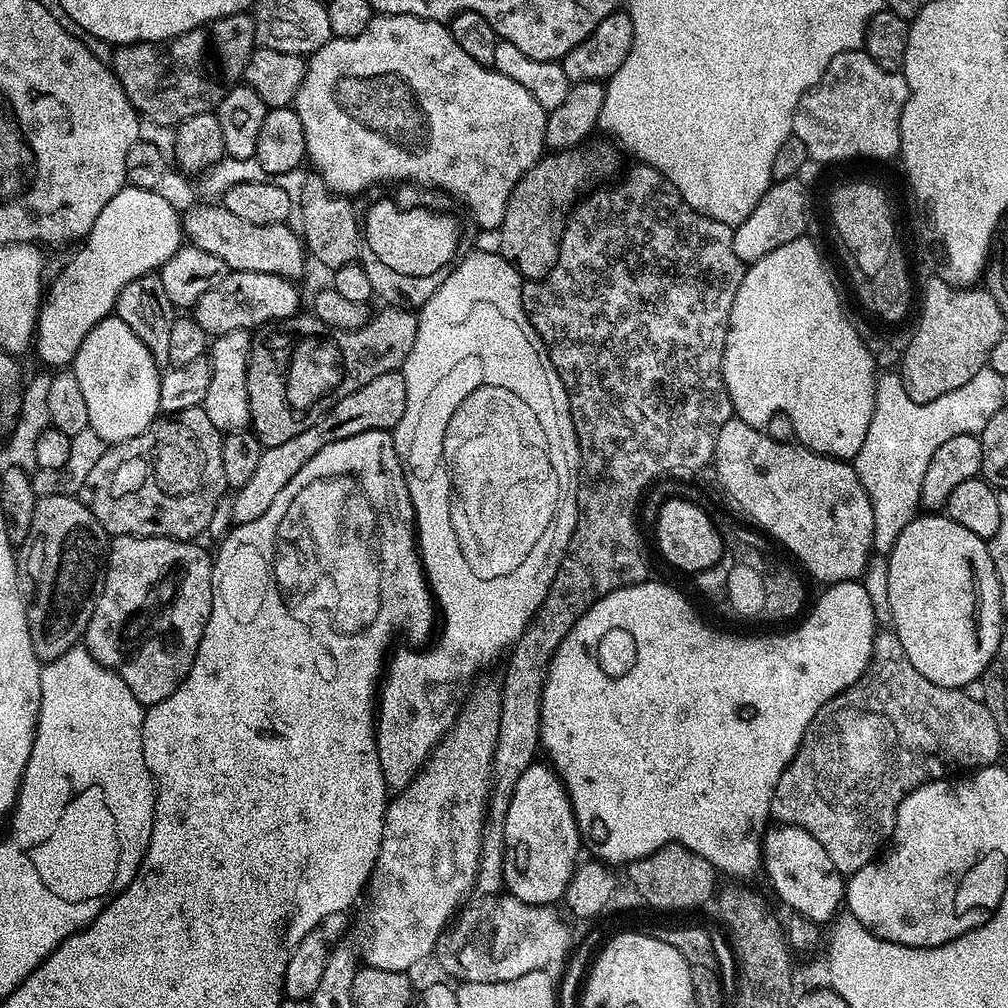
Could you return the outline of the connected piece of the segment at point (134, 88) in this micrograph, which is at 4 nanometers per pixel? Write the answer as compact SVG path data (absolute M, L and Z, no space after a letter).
M239 12L238 14L230 14L226 18L218 18L212 20L208 24L203 24L200 28L195 28L184 35L176 37L174 40L167 42L153 42L150 44L126 44L115 49L116 52L110 59L110 67L115 72L118 82L122 86L122 90L126 94L128 101L136 107L137 112L140 113L144 120L152 120L155 124L167 124L175 126L180 124L184 119L190 118L192 115L202 114L203 112L212 112L216 105L222 102L222 98L232 88L237 87L241 83L244 67L246 62L252 56L252 49L257 47L256 31L254 30L254 22L248 12Z

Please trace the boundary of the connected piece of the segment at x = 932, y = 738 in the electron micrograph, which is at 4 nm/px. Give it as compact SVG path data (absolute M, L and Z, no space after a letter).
M880 630L864 677L827 700L810 722L800 748L782 778L778 778L770 816L780 824L793 824L806 834L814 834L836 869L851 874L877 859L891 841L896 811L906 794L931 780L995 765L1000 747L1000 731L983 700L968 698L959 688L943 688L922 678L906 658L895 632Z

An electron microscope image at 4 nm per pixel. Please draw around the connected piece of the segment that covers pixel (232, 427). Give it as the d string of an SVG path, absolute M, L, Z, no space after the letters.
M247 328L230 330L230 334L215 337L206 353L206 359L210 366L210 386L206 389L206 398L202 407L206 418L210 418L210 422L214 422L214 426L222 434L247 429L250 424L250 398L246 394L246 370L252 349L252 337L253 333Z

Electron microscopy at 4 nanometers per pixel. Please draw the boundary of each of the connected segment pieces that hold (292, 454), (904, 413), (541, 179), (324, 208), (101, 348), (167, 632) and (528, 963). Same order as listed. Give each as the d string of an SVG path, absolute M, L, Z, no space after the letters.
M400 370L378 374L374 382L366 382L366 386L354 390L354 394L346 394L346 398L325 412L321 420L310 426L310 430L294 434L294 438L282 442L282 446L265 448L262 458L258 458L258 470L254 470L250 482L235 489L232 496L235 523L245 524L254 522L254 518L262 518L262 514L266 514L267 508L274 503L274 498L278 498L279 492L285 488L286 482L290 482L290 478L294 478L294 474L298 474L298 470L302 470L302 466L306 466L306 462L310 462L322 446L330 446L330 442L342 442L342 438L354 438L354 434L370 430L389 431L395 428L405 410L406 378Z
M986 366L982 370L978 370L978 374L974 374L974 378L970 378L970 382L966 382L966 386L958 386L958 390L950 390L950 394L942 394L942 398L934 398L930 402L919 404L918 402L914 402L906 394L904 382L900 378L899 371L884 370L877 375L876 393L874 394L874 414L870 418L870 430L866 430L866 442L862 442L862 450L858 450L854 461L858 478L870 498L870 502L874 506L874 538L872 539L872 546L877 553L887 554L891 552L894 542L898 538L898 534L902 534L902 530L906 530L906 526L918 515L918 509L921 507L922 478L926 478L926 466L930 466L930 458L934 458L934 450L938 450L938 446L942 446L942 442L948 441L949 438L958 438L958 434L970 434L971 436L979 434L986 426L986 422L990 422L990 418L994 418L994 414L998 414L998 410L1005 407L1004 384L1006 384L1005 377L999 376L993 368Z
M611 143L591 144L541 156L510 194L506 218L498 229L498 251L519 270L524 280L541 280L550 274L560 256L560 239L568 213L582 193L593 187L592 180L604 180L614 175L620 164L621 153Z
M308 174L305 184L301 187L298 199L298 216L304 227L302 239L309 257L312 256L320 264L325 264L328 270L335 270L347 264L357 263L362 239L362 224L358 212L352 209L353 201L329 190L326 182L320 176Z
M110 315L82 338L70 370L78 378L86 401L89 428L109 445L134 438L157 423L161 415L158 390L162 372L146 345L138 342L138 334L122 318Z
M118 536L111 541L106 557L106 567L104 569L104 585L100 591L98 602L94 606L94 614L90 618L88 628L82 637L83 647L94 657L99 664L106 666L126 686L130 686L130 694L138 698L138 702L145 706L151 706L170 698L174 690L186 678L190 666L194 662L194 654L198 654L198 642L202 642L202 634L206 630L206 622L212 613L212 562L213 557L204 548L199 548L199 543L190 540L171 540L165 536Z
M510 894L501 895L500 898L501 900L492 908L492 916L488 916L488 904L484 901L487 899L482 898L482 901L474 906L465 907L449 930L440 936L434 956L435 959L438 958L439 964L448 975L458 978L457 980L463 983L510 982L514 978L522 978L522 974L551 969L551 964L558 963L560 959L563 961L569 955L573 947L572 932L564 925L563 918L555 912L555 907L527 904Z

